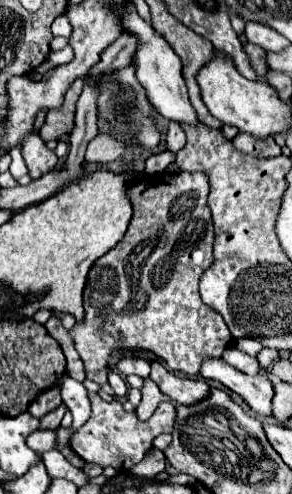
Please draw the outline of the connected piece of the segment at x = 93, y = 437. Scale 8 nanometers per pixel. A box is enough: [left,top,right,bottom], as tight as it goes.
[70,394,174,470]

